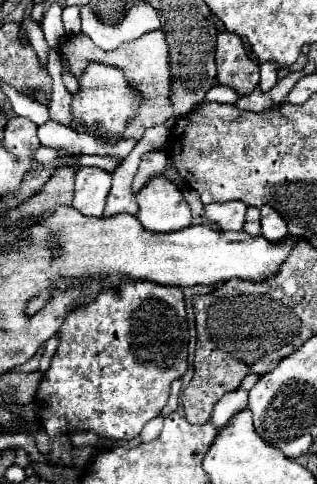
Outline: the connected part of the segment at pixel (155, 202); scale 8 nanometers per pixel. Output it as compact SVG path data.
M153 176L141 192L137 192L141 224L151 232L175 232L191 226L191 208L179 188L165 176Z

